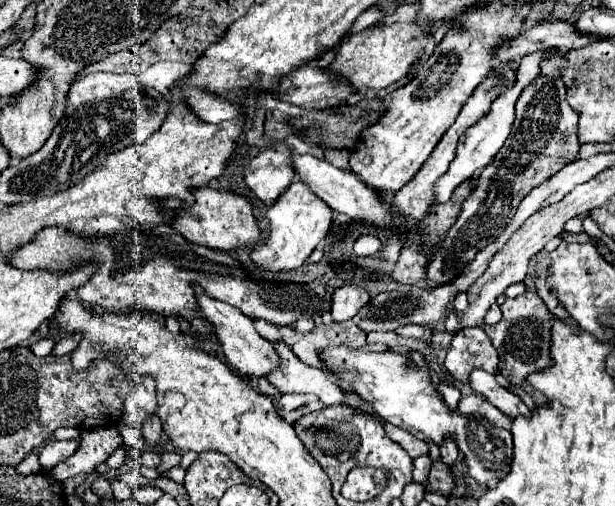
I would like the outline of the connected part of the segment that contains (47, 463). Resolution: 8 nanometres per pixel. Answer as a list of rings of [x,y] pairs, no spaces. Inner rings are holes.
[[[52,441],[52,443],[44,445],[44,449],[40,449],[38,461],[40,461],[42,469],[52,469],[60,461],[66,461],[76,449],[78,449],[76,441]]]

